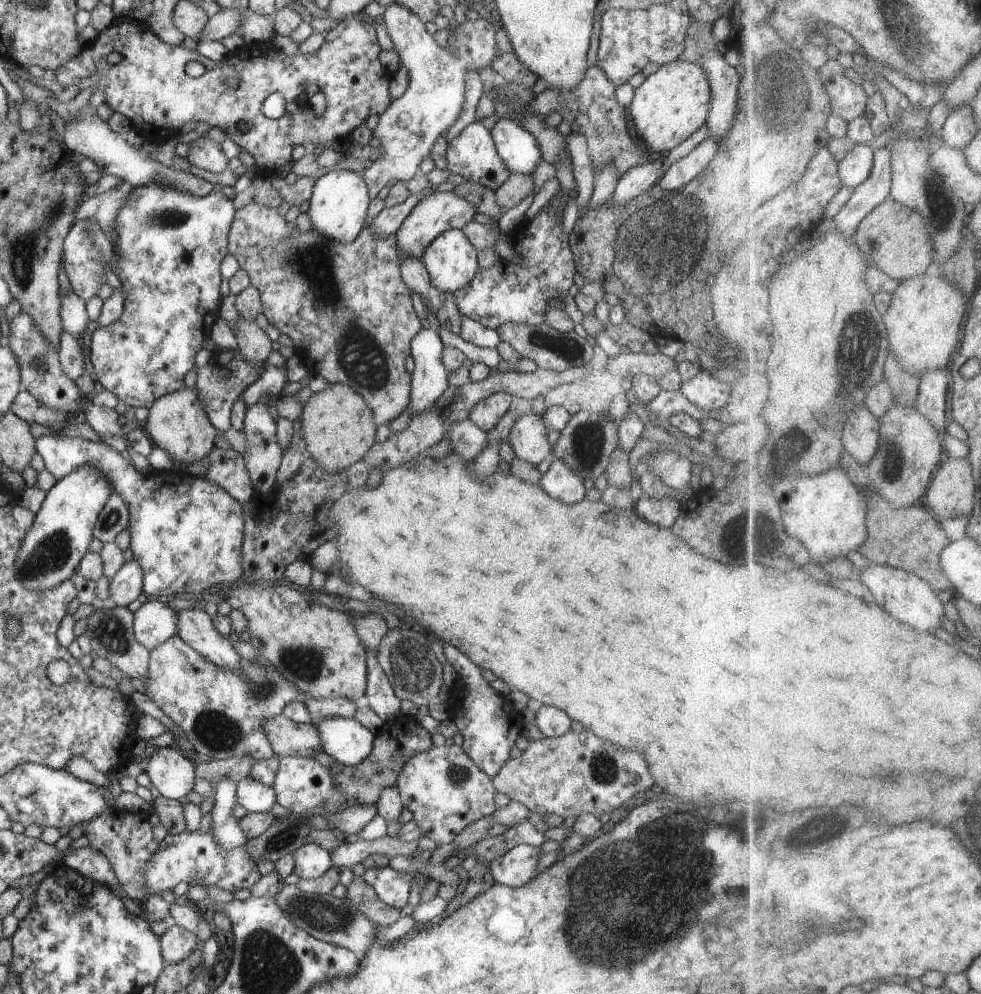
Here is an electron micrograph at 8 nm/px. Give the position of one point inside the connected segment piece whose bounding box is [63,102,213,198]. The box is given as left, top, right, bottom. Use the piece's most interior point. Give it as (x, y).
(91, 137)

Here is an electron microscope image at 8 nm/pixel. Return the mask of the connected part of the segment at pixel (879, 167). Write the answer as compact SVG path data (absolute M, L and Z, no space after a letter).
M886 146L875 150L875 168L872 177L856 188L853 197L834 218L838 230L842 230L852 240L862 222L892 195L893 158L890 148Z

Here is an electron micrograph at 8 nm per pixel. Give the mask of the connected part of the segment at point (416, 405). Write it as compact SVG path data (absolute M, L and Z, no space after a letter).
M423 329L411 341L411 356L416 368L411 374L410 412L413 416L432 408L448 388L446 366L442 361L444 344L438 332Z

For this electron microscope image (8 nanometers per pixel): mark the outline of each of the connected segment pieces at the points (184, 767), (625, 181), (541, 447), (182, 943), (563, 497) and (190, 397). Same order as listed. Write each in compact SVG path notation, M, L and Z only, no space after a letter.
M156 748L150 758L148 770L152 787L169 800L180 800L194 789L195 764L172 748Z
M663 158L630 168L624 176L619 178L609 203L614 206L626 206L630 200L634 200L642 192L658 185L660 178L667 172L662 168L662 164L664 164Z
M524 415L516 420L508 442L516 457L537 467L542 461L550 460L552 447L547 440L548 429L541 416Z
M180 926L168 928L164 935L159 938L161 943L162 957L166 963L175 964L190 956L200 942L195 932L188 932Z
M553 460L548 472L542 476L539 484L546 494L550 494L554 500L576 504L584 500L586 488L582 474L572 470L566 462Z
M183 383L180 390L160 396L150 406L149 411L148 419L143 424L146 433L156 446L160 446L164 452L170 452L174 456L176 464L192 465L215 448L214 440L217 431L206 416L202 400L196 394L196 388L187 388Z

